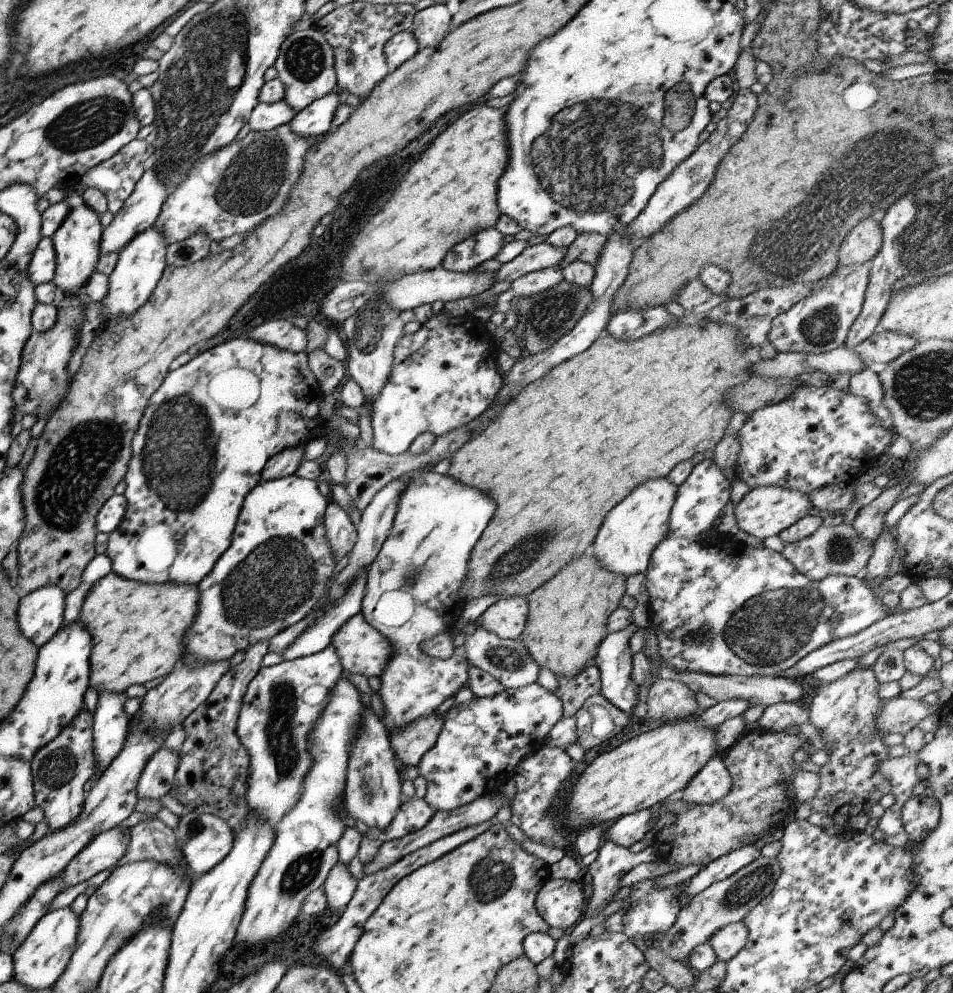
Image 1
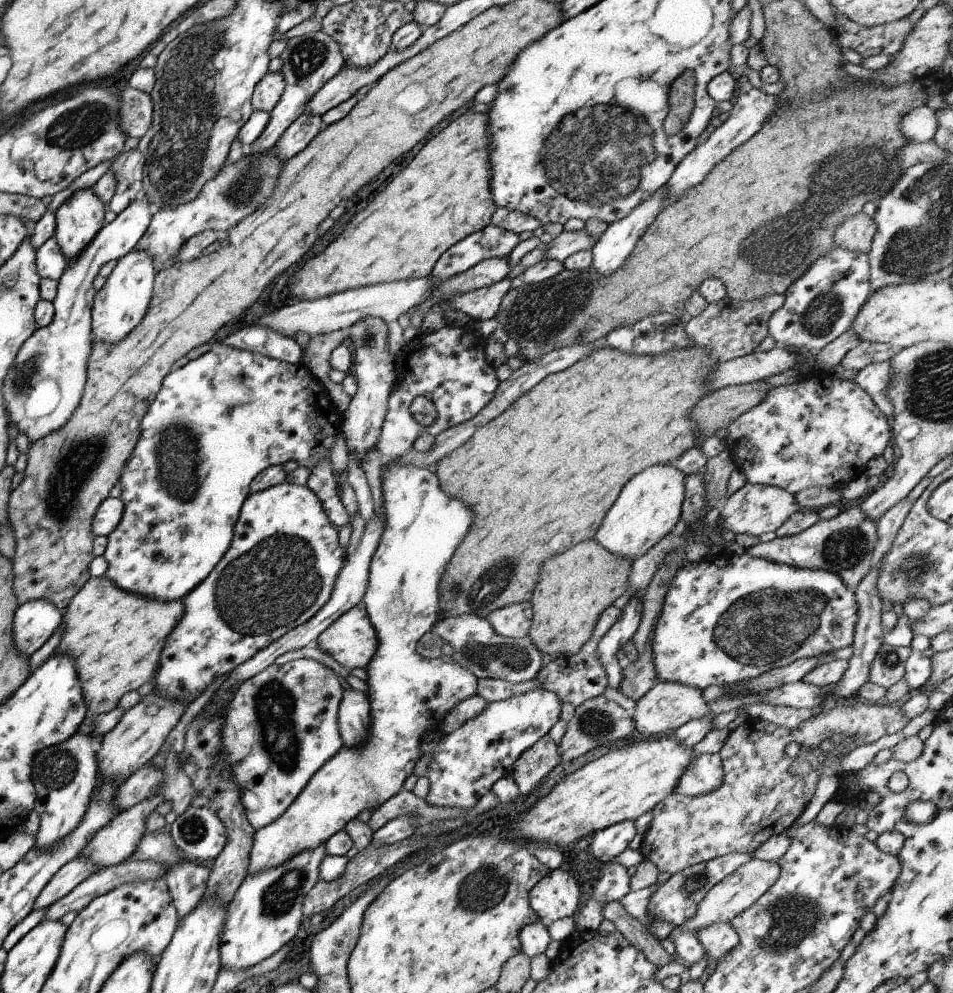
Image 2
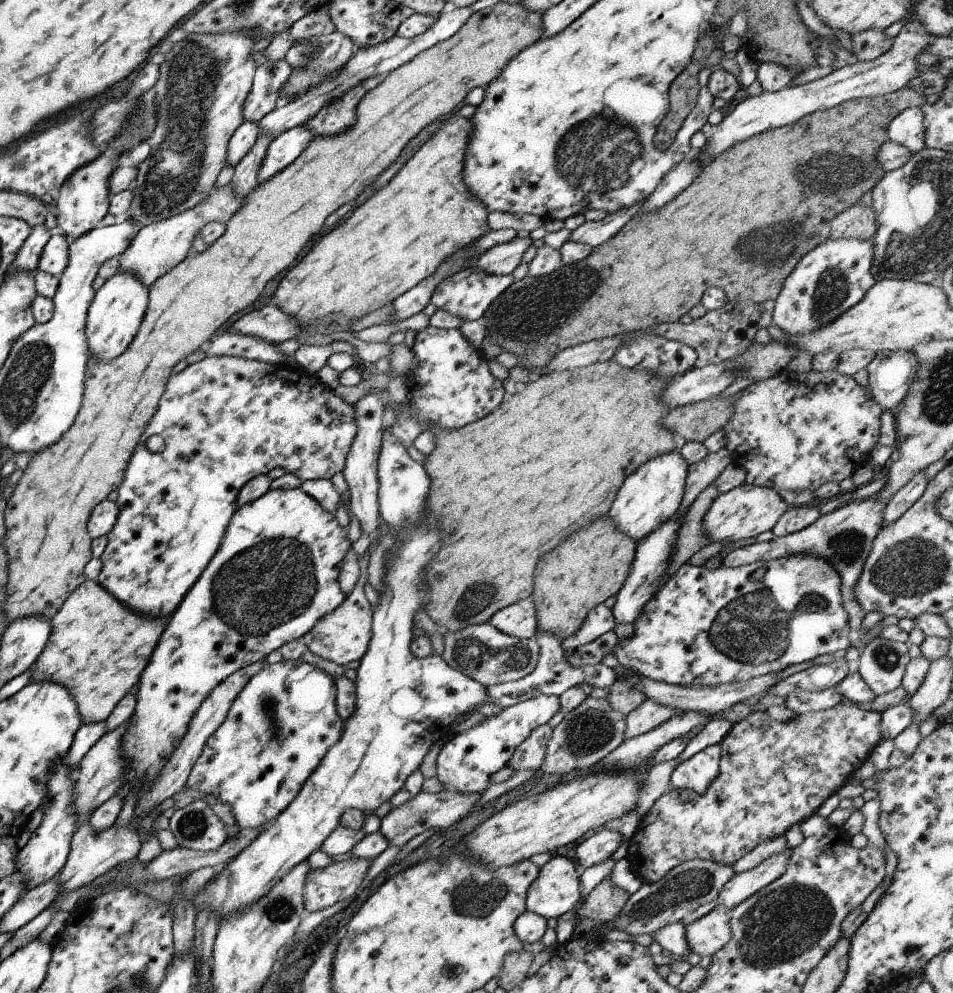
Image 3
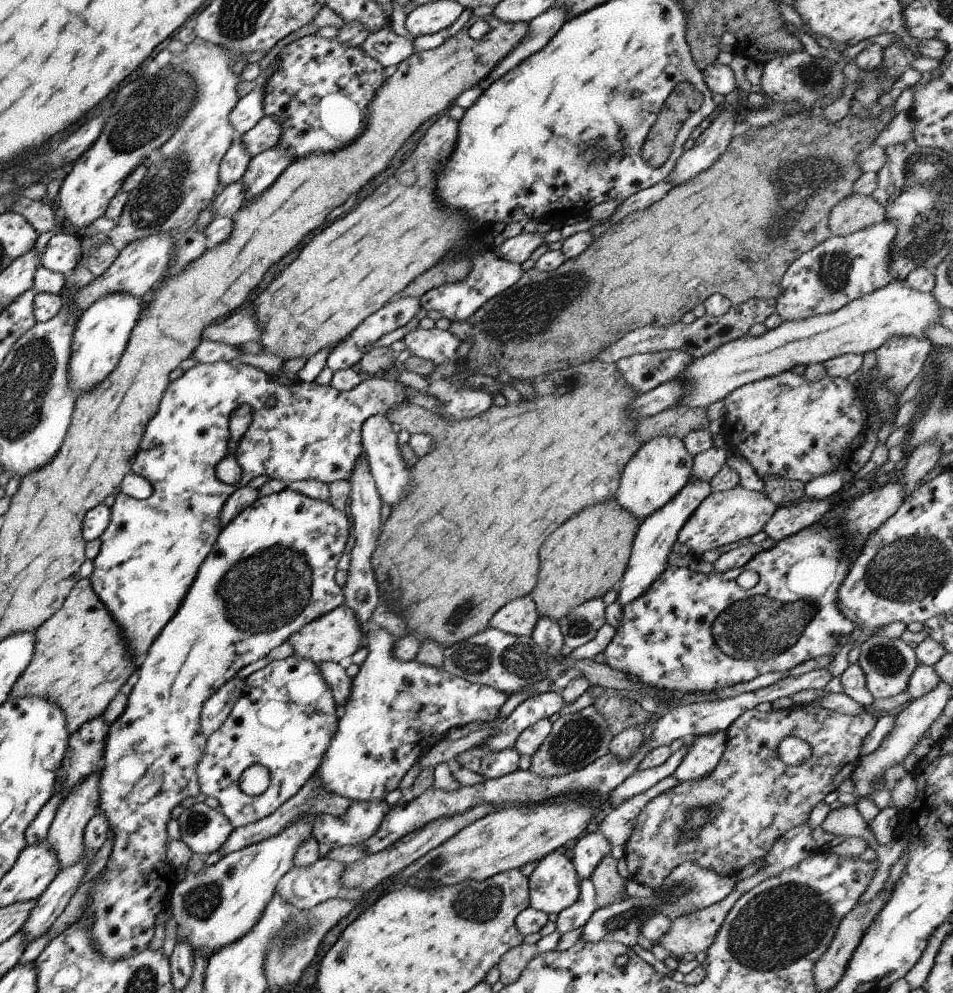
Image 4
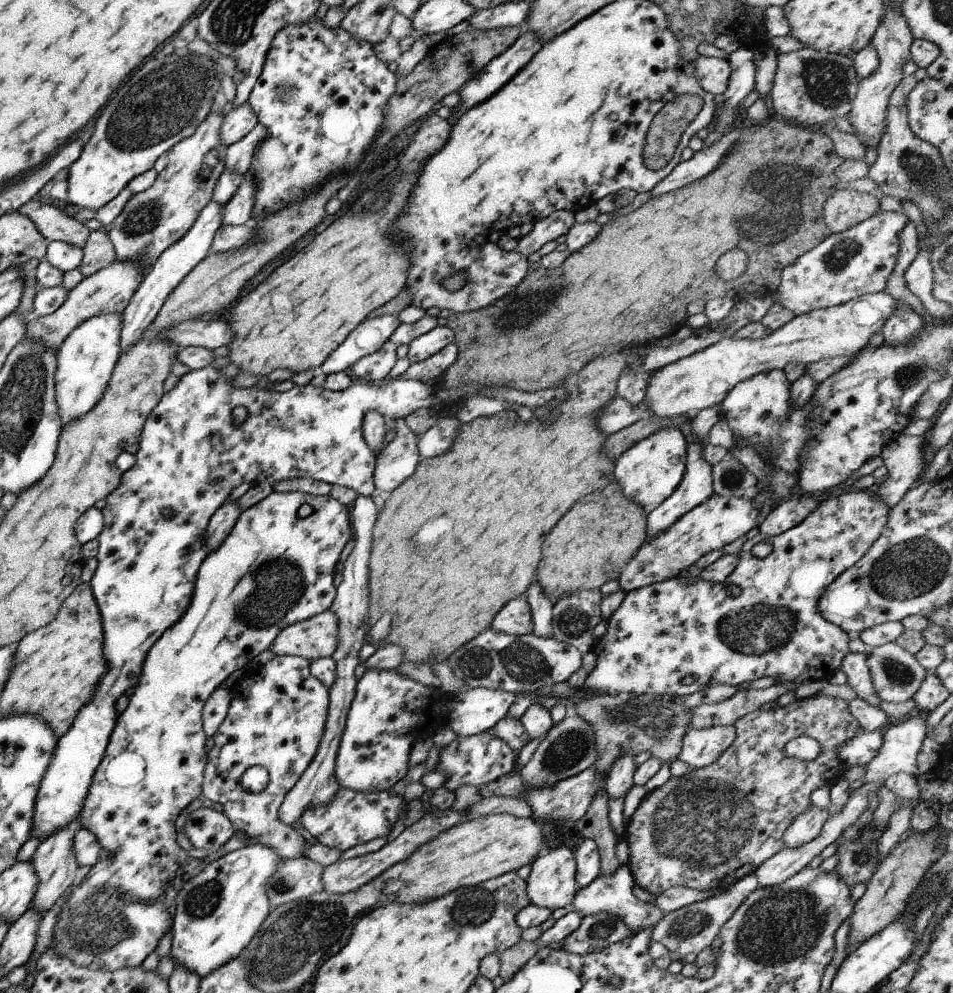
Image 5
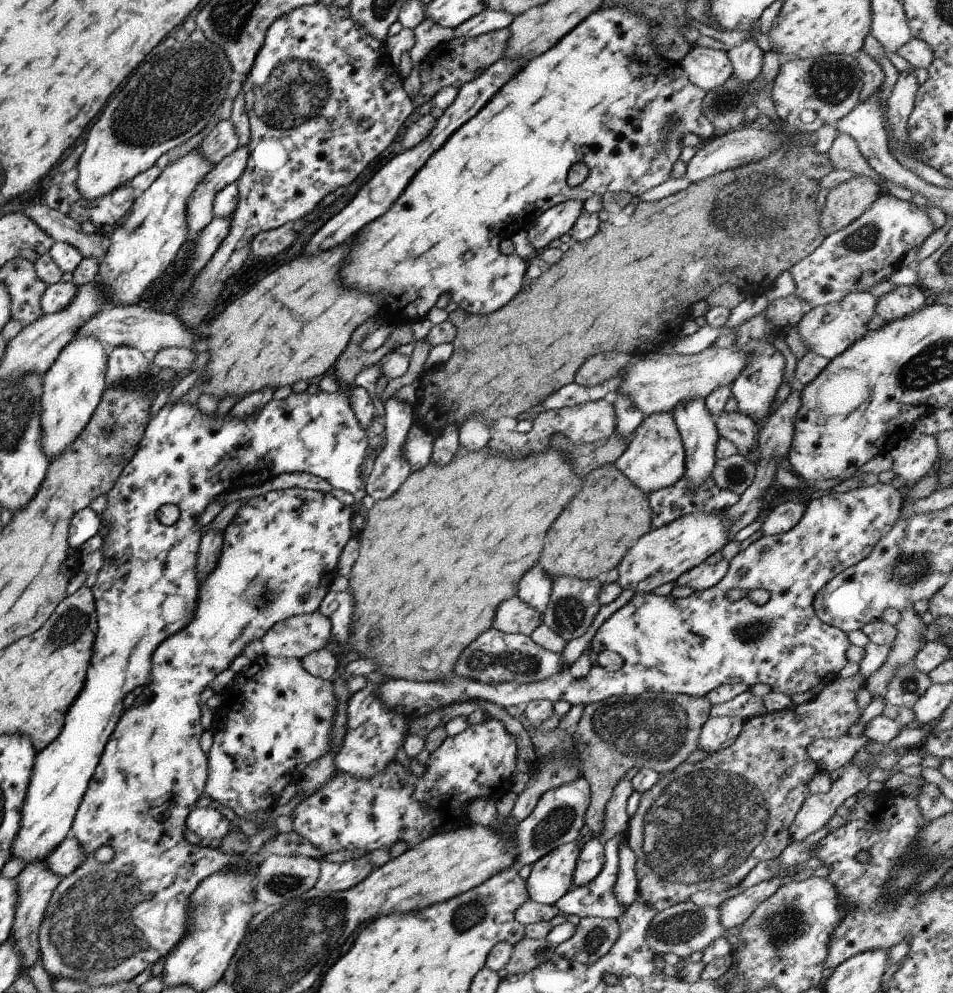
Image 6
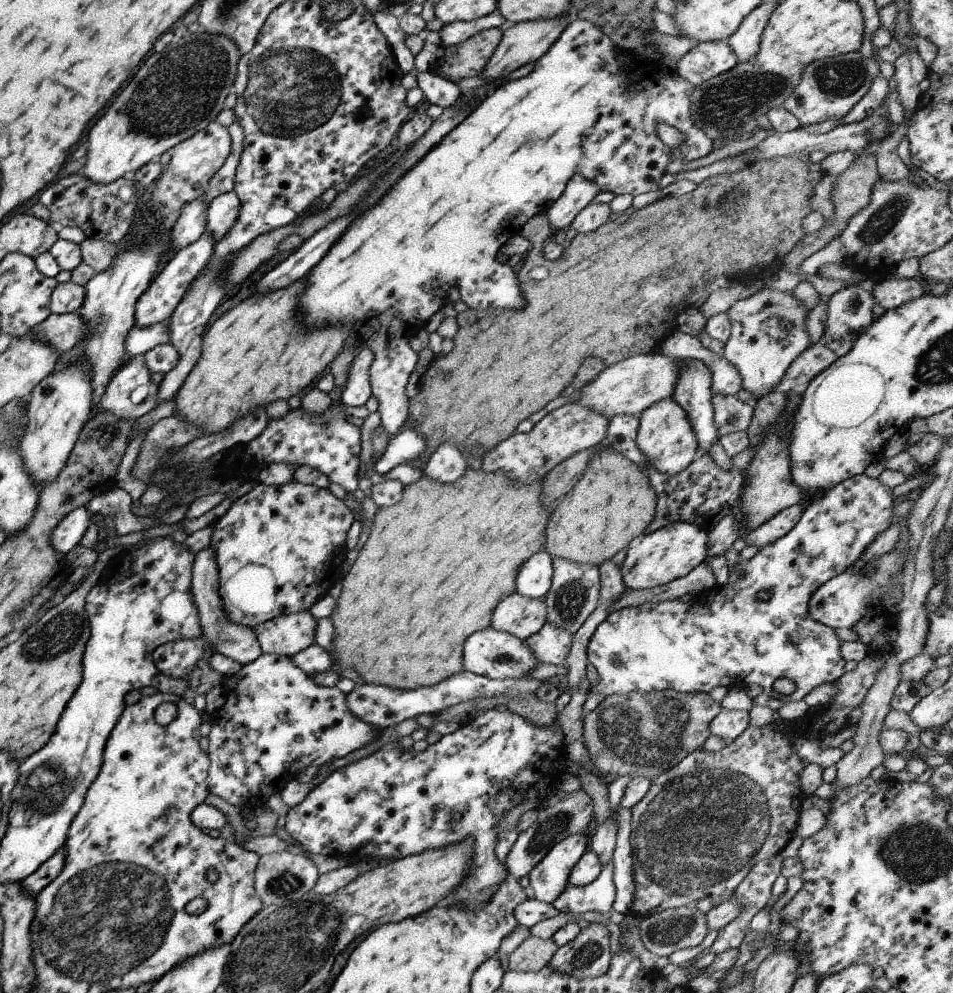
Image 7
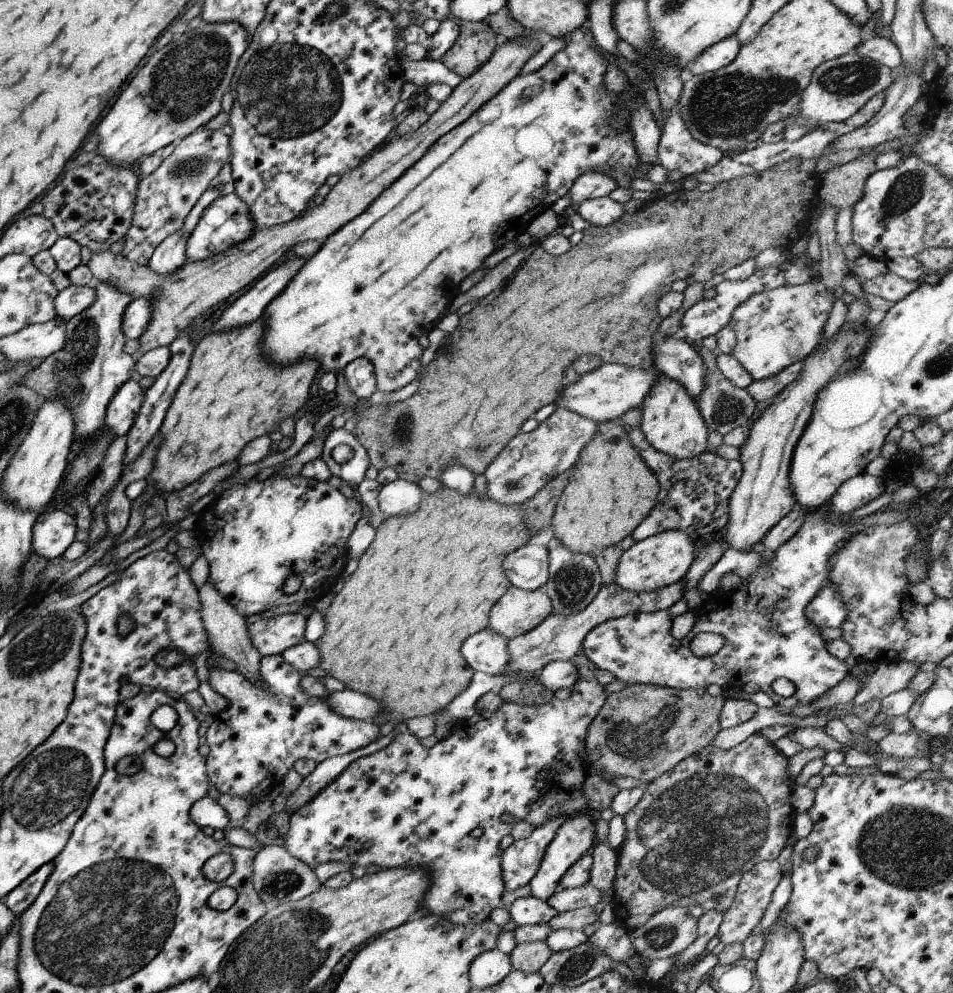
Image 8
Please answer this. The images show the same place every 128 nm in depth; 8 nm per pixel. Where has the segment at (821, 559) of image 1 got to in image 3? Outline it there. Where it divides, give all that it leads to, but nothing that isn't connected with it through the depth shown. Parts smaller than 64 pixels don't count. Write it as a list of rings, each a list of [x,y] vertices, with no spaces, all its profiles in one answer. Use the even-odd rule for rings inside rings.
[[[869,497],[866,500],[851,502],[846,506],[841,506],[833,512],[819,516],[813,524],[785,537],[773,537],[768,542],[755,542],[750,546],[743,546],[737,550],[731,550],[725,558],[721,558],[721,566],[739,567],[749,565],[753,562],[766,562],[777,560],[777,558],[789,557],[793,555],[813,556],[813,558],[823,558],[840,578],[840,596],[842,597],[843,608],[849,614],[849,631],[859,632],[859,622],[866,615],[857,600],[853,598],[853,586],[859,579],[859,574],[863,570],[863,562],[869,556],[871,542],[877,536],[879,528],[883,526],[883,508],[886,502],[875,500]]]

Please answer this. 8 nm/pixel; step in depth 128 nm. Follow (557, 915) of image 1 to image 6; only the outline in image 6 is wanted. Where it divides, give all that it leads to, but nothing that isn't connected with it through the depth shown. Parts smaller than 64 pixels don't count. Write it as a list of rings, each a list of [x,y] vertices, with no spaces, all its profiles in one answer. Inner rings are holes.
[[[572,841],[551,850],[531,864],[526,892],[532,902],[553,906],[573,887],[573,872],[579,850],[577,842]]]

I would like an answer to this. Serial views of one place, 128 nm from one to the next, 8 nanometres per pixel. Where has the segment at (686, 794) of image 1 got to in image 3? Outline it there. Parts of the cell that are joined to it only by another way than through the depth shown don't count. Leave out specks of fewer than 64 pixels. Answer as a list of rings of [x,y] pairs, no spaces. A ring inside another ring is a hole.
[[[713,744],[681,762],[671,772],[670,784],[676,790],[703,794],[719,774],[720,748]]]

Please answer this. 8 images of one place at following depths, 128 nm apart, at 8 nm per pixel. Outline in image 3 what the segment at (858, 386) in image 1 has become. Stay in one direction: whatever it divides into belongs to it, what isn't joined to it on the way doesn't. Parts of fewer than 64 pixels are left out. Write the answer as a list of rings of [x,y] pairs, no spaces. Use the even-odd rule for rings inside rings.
[[[909,349],[875,353],[865,368],[872,400],[883,411],[891,411],[905,397],[915,368],[917,360]]]

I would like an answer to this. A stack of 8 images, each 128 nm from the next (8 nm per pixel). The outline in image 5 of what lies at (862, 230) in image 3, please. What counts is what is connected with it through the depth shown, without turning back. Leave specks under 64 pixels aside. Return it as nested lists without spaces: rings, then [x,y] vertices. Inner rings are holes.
[[[834,190],[822,207],[822,218],[830,234],[853,228],[879,212],[878,198],[874,193],[855,190]]]

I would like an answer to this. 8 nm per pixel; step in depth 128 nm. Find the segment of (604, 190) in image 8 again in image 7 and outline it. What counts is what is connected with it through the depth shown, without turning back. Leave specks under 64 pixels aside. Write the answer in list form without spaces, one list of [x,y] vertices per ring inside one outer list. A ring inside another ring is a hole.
[[[573,174],[559,199],[545,212],[553,232],[561,232],[570,226],[572,219],[591,203],[599,188],[585,180],[581,174]]]

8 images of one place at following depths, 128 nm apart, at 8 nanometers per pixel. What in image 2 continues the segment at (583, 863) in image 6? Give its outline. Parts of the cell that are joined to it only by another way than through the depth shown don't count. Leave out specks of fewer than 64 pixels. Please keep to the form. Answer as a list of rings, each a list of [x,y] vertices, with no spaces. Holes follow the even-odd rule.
[[[621,821],[596,831],[588,841],[586,853],[600,862],[608,861],[627,849],[627,844],[635,836],[633,822]]]

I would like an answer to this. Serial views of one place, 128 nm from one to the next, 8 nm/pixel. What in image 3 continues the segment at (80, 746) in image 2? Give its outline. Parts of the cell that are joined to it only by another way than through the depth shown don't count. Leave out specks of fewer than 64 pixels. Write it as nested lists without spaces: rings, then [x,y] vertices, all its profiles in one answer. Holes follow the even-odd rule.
[[[65,756],[59,760],[53,760],[53,764],[47,770],[47,794],[41,798],[39,812],[43,814],[41,824],[33,830],[27,844],[17,851],[17,860],[14,860],[14,868],[19,874],[25,876],[25,886],[31,889],[53,878],[65,865],[70,850],[70,841],[75,832],[77,814],[73,808],[73,788],[75,788],[75,776],[78,768],[69,768]]]

